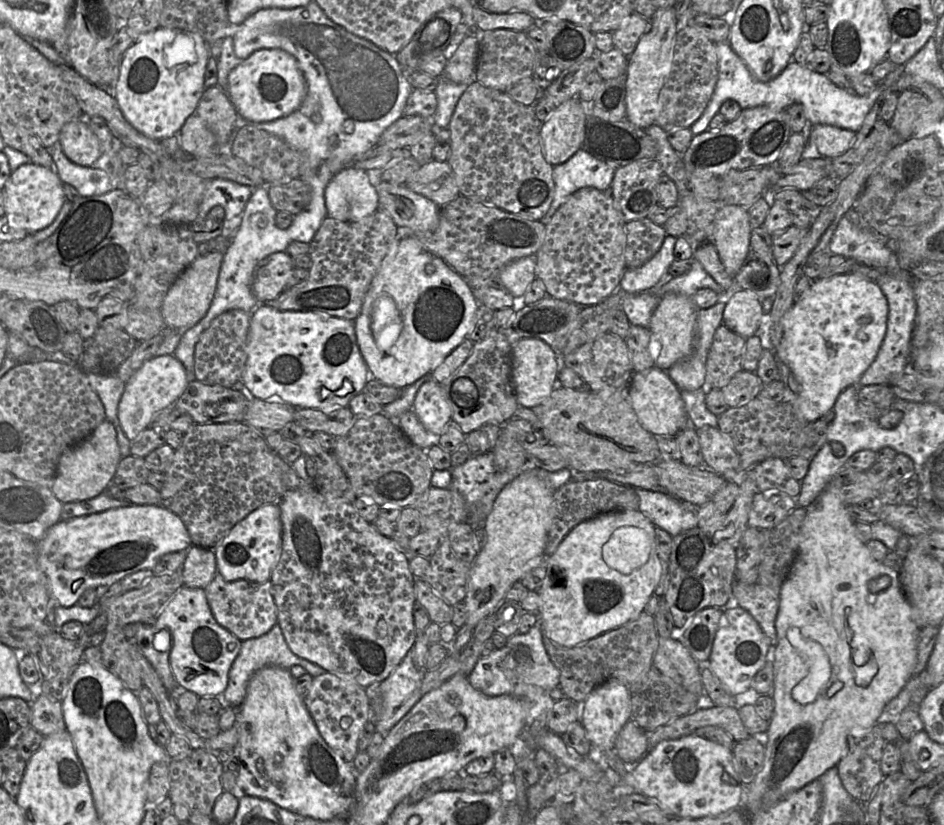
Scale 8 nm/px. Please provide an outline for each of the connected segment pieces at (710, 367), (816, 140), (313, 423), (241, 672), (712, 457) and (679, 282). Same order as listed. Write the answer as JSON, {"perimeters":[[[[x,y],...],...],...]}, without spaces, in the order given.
{"perimeters":[[[[724,324],[716,330],[706,361],[707,387],[722,389],[743,370],[745,342],[745,338]]],[[[808,124],[808,142],[814,144],[817,153],[824,158],[833,158],[846,152],[856,137],[856,132],[837,126]]],[[[348,407],[332,412],[313,408],[297,408],[294,420],[308,433],[324,432],[334,437],[345,435],[354,425],[356,415]]],[[[276,623],[266,634],[260,637],[243,640],[240,652],[230,668],[227,687],[222,694],[224,704],[240,707],[245,700],[249,681],[258,670],[266,666],[277,666],[290,669],[294,665],[300,665],[313,677],[325,672],[325,670],[319,665],[302,658],[291,651],[278,623]]],[[[706,425],[696,430],[705,467],[718,475],[735,472],[739,468],[740,455],[718,427]]],[[[691,260],[690,270],[681,276],[671,277],[668,274],[654,288],[646,291],[656,296],[675,293],[686,297],[692,297],[699,289],[709,288],[725,299],[725,290],[705,271],[702,264]]]]}

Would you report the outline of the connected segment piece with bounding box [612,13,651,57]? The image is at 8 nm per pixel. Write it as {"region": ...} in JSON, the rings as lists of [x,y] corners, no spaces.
{"region":[[[632,13],[625,18],[620,27],[612,32],[614,47],[629,57],[635,51],[640,38],[649,31],[650,20]]]}

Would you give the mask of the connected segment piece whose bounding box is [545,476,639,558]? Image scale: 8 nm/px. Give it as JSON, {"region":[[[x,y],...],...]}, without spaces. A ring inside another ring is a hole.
{"region":[[[601,476],[571,479],[556,489],[553,497],[553,519],[545,545],[545,558],[550,557],[557,550],[570,530],[582,521],[591,519],[599,514],[616,510],[639,509],[639,497],[635,488],[608,480]]]}

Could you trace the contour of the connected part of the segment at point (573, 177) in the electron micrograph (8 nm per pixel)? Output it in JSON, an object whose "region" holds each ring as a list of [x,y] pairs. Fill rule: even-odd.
{"region":[[[582,148],[565,163],[553,166],[554,197],[540,222],[546,226],[558,208],[581,188],[608,190],[616,169]]]}

